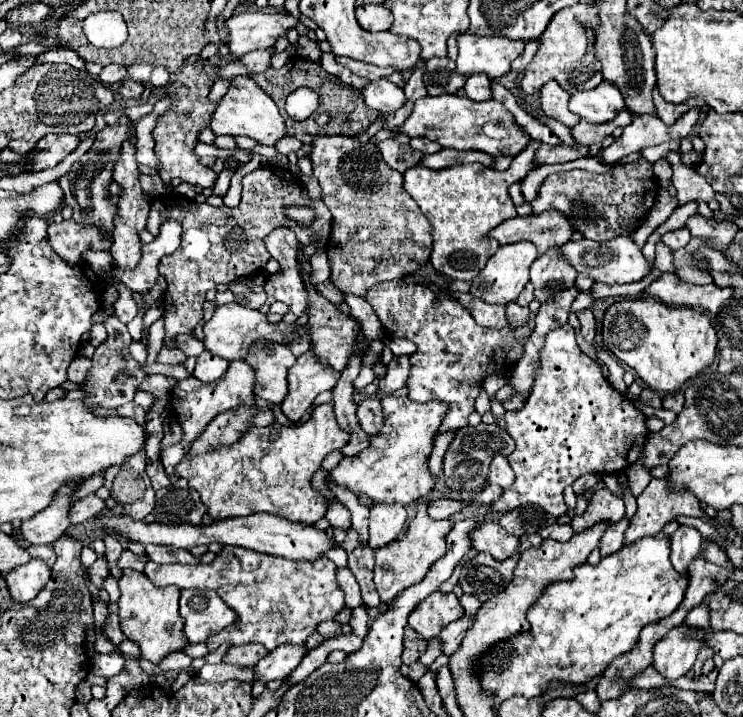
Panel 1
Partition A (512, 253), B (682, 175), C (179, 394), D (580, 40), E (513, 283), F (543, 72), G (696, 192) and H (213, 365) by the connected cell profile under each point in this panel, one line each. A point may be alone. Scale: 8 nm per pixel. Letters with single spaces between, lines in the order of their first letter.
A E
B G
C
D F
H

